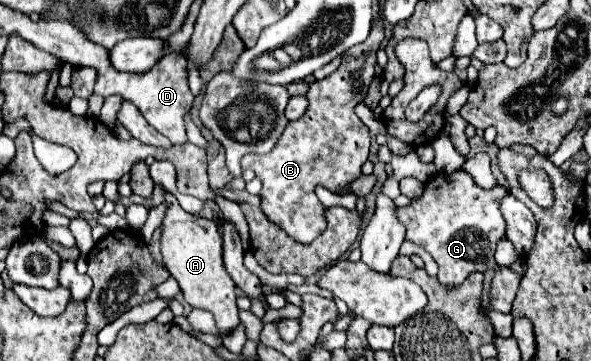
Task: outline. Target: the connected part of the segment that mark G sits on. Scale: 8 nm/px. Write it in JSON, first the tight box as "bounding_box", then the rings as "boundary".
{"bounding_box":[397,172,507,286],"boundary":[[[465,172],[437,174],[425,184],[423,196],[411,200],[409,206],[397,208],[397,220],[405,226],[405,240],[423,246],[439,264],[437,280],[443,286],[461,286],[473,272],[495,270],[495,246],[505,238],[505,220],[501,214],[501,198],[507,188],[497,184],[491,190],[481,188]]]}

